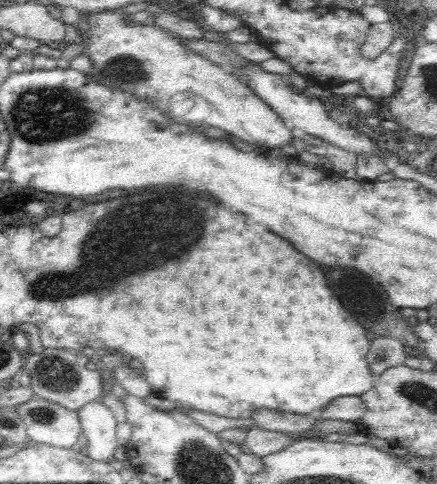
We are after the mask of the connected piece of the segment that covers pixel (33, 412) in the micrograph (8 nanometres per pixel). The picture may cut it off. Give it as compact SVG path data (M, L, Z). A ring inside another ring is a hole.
M34 397L14 408L27 426L27 434L34 444L71 448L77 444L81 423L79 416L62 406Z

